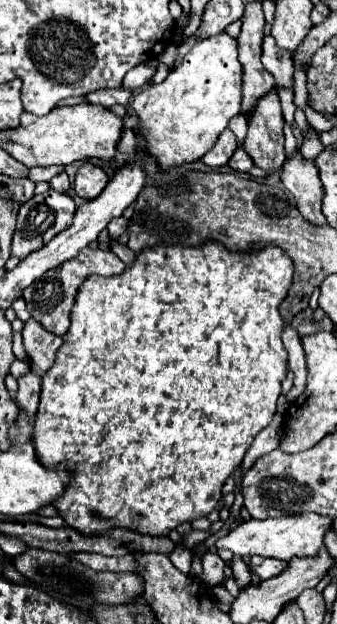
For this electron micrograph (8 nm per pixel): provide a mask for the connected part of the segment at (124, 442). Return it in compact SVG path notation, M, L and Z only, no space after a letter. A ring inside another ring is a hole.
M208 241L198 247L146 247L120 275L90 275L80 285L70 311L72 323L64 335L62 347L56 351L54 365L44 375L32 437L38 459L48 469L68 469L74 475L74 481L68 485L66 493L54 503L70 527L84 535L98 535L112 527L128 527L148 535L168 535L170 529L184 521L206 517L218 505L224 481L242 463L254 437L276 415L280 385L288 373L288 357L282 345L282 331L286 323L280 315L280 303L292 285L292 273L292 259L276 245L240 253L226 249L218 241Z

